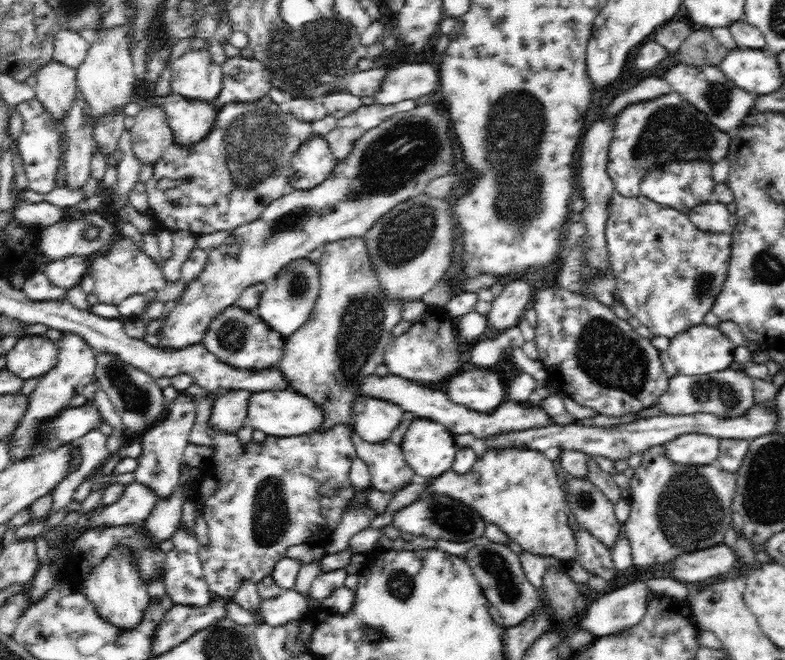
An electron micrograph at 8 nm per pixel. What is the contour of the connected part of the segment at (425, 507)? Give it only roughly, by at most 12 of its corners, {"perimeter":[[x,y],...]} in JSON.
{"perimeter":[[422,495],[391,525],[452,542],[478,542],[487,523],[468,505]]}

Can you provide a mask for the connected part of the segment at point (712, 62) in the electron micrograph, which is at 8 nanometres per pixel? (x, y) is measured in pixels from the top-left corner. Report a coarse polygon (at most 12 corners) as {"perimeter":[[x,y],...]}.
{"perimeter":[[696,30],[679,47],[676,63],[716,67],[729,52]]}

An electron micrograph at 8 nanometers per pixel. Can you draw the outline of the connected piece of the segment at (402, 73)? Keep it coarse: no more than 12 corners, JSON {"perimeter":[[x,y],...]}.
{"perimeter":[[400,63],[387,70],[378,104],[416,101],[438,93],[432,64]]}

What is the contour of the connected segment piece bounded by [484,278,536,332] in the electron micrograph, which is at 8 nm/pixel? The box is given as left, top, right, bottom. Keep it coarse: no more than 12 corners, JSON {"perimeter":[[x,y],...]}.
{"perimeter":[[526,279],[506,283],[492,301],[486,328],[518,326],[536,290]]}

